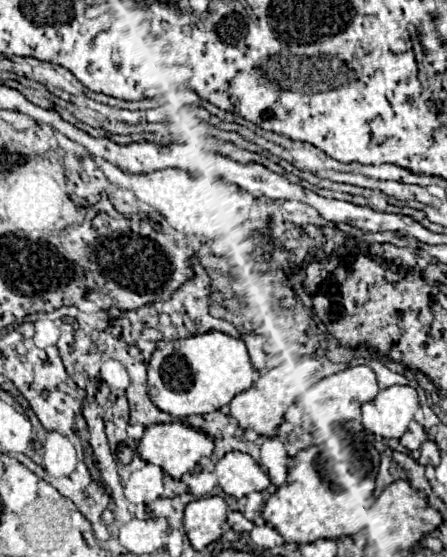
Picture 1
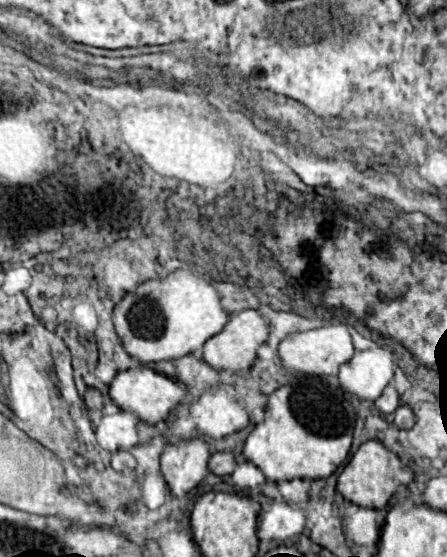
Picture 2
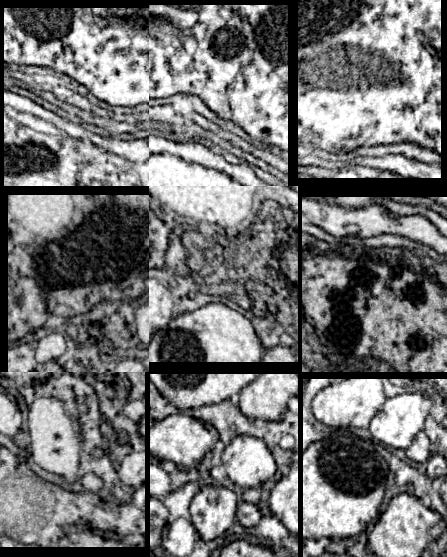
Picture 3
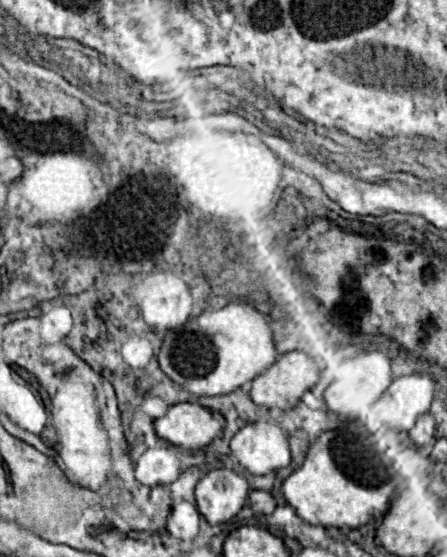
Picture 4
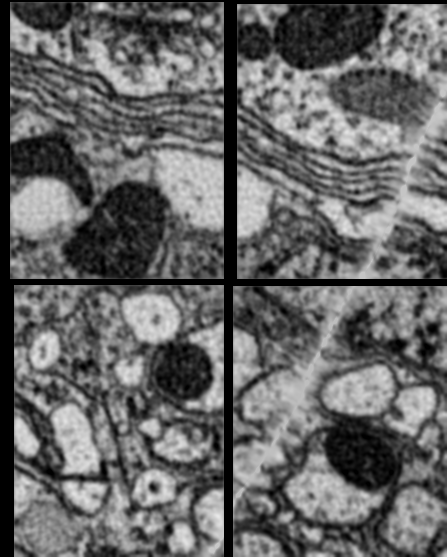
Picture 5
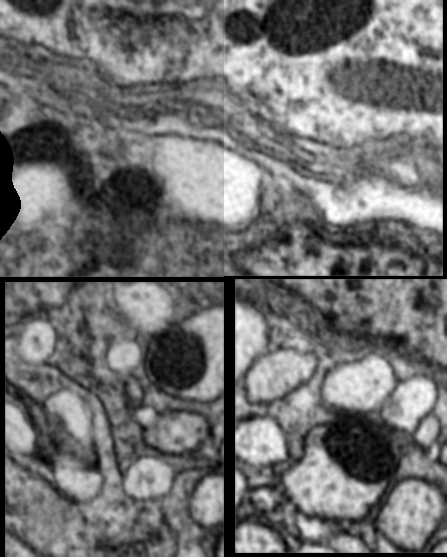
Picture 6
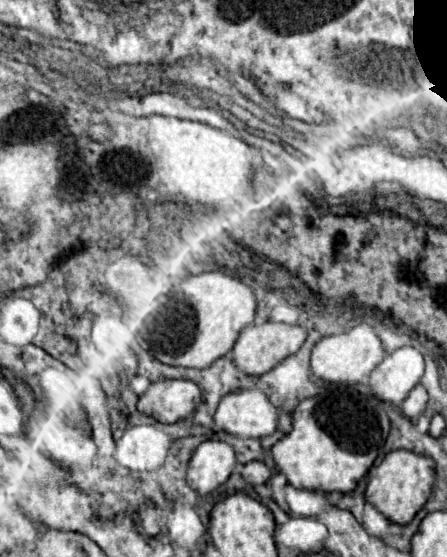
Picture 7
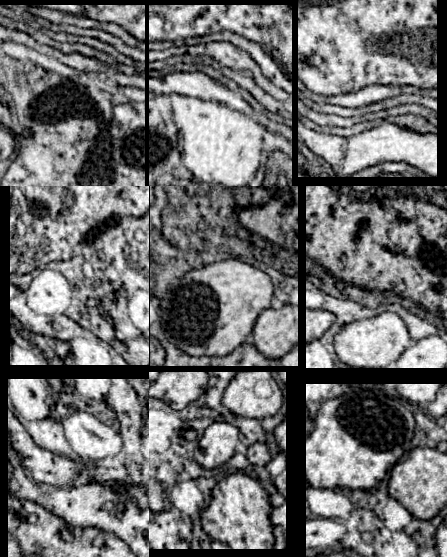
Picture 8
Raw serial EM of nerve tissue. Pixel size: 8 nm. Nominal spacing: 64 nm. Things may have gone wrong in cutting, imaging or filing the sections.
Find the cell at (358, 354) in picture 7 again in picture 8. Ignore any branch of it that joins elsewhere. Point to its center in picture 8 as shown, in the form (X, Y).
(373, 344)

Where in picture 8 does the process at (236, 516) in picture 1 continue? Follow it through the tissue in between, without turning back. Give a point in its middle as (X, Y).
(258, 454)

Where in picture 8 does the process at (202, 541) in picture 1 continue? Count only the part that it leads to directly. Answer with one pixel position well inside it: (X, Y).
(218, 443)

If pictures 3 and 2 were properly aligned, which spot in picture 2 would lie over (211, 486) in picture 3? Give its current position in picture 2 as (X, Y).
(181, 436)

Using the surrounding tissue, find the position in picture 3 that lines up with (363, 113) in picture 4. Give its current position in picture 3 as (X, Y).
(337, 117)

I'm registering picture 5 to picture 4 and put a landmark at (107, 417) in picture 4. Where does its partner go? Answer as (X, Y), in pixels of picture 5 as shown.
(101, 441)

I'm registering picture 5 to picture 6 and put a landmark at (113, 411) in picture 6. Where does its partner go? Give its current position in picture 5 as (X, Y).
(118, 421)

